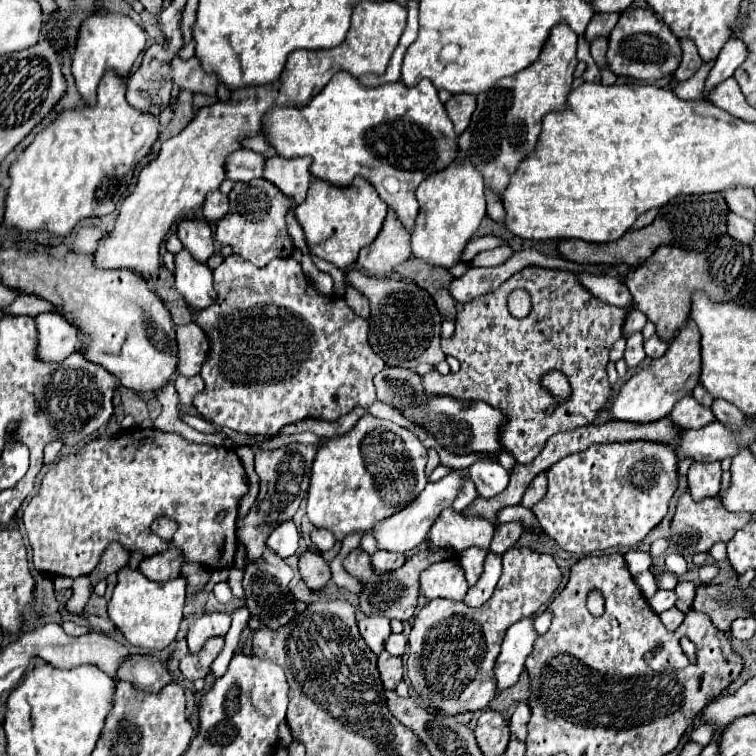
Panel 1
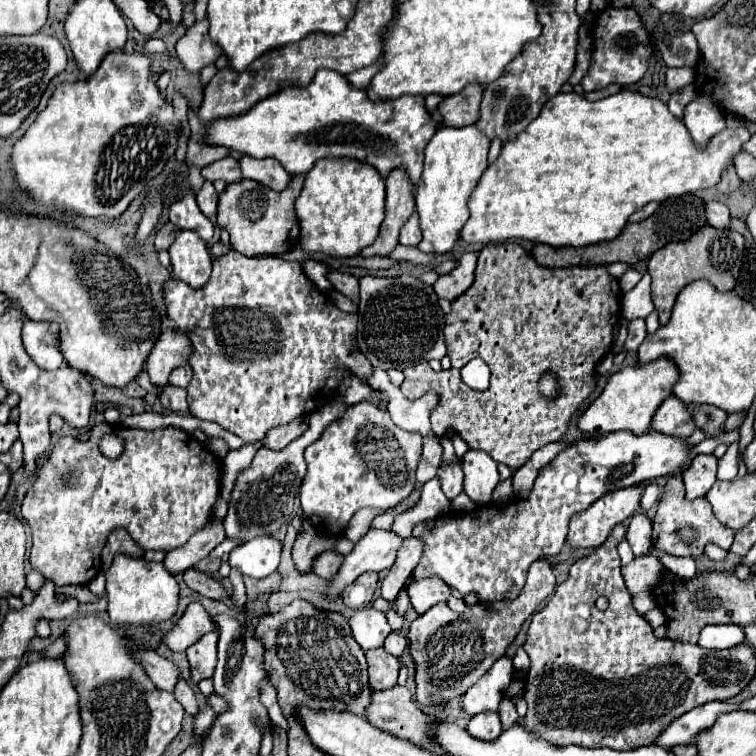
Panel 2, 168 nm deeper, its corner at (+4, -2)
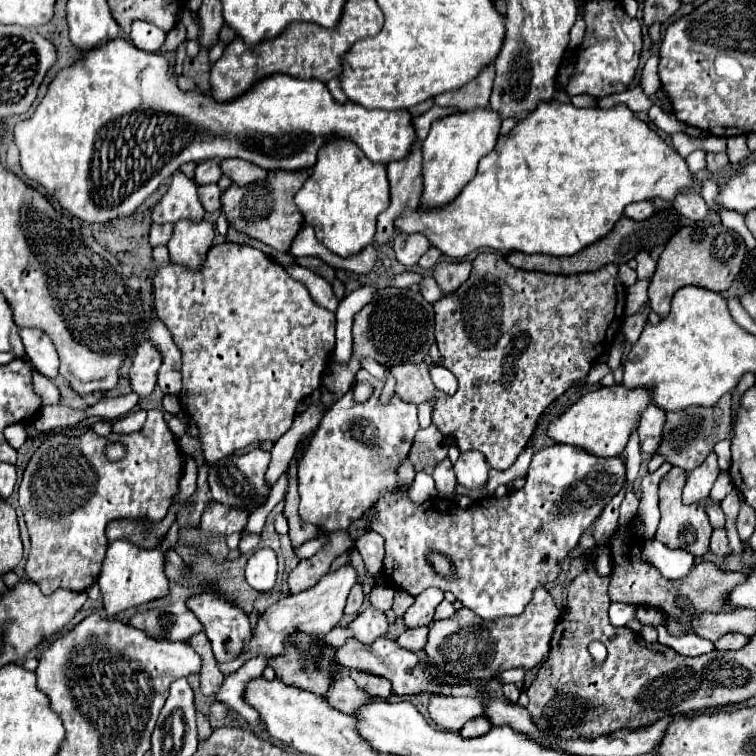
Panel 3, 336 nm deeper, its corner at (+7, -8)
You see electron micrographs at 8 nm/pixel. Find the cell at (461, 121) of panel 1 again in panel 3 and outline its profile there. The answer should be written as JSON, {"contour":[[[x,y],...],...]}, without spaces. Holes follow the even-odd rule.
{"contour":[[[490,62],[474,80],[470,80],[470,84],[454,92],[444,92],[442,96],[436,96],[434,102],[438,106],[458,106],[458,110],[484,108],[488,106],[492,84],[494,84],[494,64]]]}

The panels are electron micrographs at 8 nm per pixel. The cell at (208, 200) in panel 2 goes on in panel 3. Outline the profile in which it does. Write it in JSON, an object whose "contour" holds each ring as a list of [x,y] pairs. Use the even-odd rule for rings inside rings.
{"contour":[[[218,184],[198,186],[198,198],[200,198],[206,212],[220,210],[220,196],[222,196],[222,190],[218,188]]]}

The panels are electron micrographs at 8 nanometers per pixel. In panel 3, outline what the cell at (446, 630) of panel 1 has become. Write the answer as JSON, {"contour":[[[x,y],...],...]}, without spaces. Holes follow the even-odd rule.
{"contour":[[[540,588],[520,616],[482,620],[468,608],[458,610],[452,618],[432,622],[428,644],[424,648],[428,660],[444,674],[458,680],[490,680],[508,668],[532,670],[550,650],[552,632],[558,624],[560,610],[552,596]]]}

